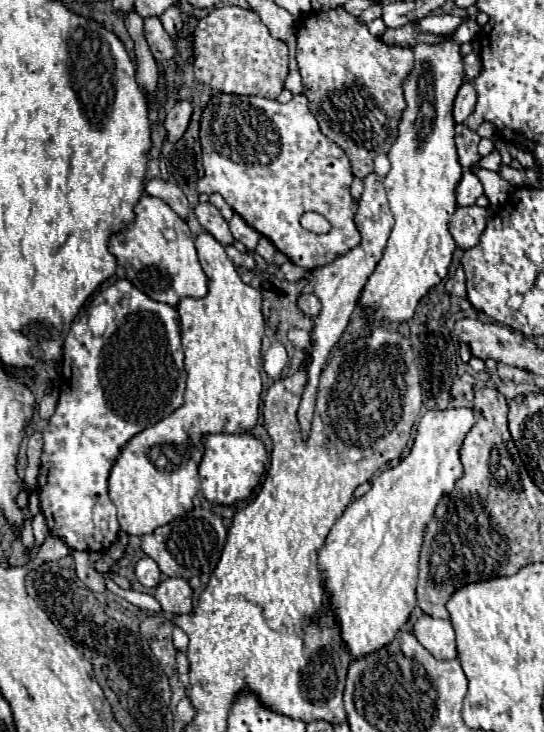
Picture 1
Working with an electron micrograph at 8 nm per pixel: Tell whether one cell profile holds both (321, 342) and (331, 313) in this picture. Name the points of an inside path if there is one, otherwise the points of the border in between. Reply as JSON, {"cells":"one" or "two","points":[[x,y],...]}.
{"cells":"one","points":[[325,328]]}

